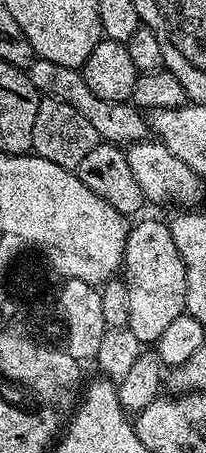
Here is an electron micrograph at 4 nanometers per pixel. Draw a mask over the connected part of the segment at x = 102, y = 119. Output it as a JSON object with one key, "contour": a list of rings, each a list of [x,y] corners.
{"contour":[[[35,58],[30,63],[28,75],[32,86],[36,86],[39,96],[55,96],[60,102],[68,102],[68,106],[80,110],[88,123],[96,129],[99,141],[119,146],[139,144],[141,140],[151,135],[149,119],[144,115],[143,109],[135,108],[133,103],[121,100],[120,102],[108,102],[105,98],[99,98],[88,90],[88,82],[84,82],[81,71],[77,68],[59,66],[57,62],[48,62],[41,58]]]}

